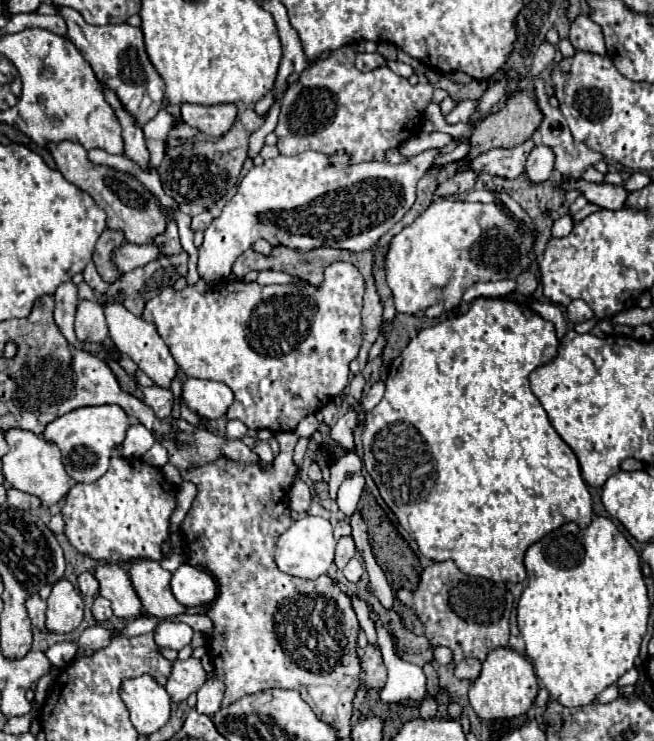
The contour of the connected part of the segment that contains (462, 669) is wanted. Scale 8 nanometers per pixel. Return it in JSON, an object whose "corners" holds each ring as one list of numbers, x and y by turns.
{"corners":[[467,658,467,662,461,662,455,666,455,676,457,678,467,678,467,680,475,680,481,672,481,662,475,658]]}

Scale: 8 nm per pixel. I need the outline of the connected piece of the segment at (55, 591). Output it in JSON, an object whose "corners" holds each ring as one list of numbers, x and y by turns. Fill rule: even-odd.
{"corners":[[65,578,53,584,47,598,47,630,71,632,83,620,83,600,79,590]]}

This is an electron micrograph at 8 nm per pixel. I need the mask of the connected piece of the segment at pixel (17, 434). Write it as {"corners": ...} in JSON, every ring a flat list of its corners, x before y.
{"corners":[[13,428,5,434,5,440,9,444,9,452,3,456,3,476,5,480,27,494,33,494,41,500,41,506,49,508,57,504,73,486,69,474,65,472,61,464,61,452,55,444,49,444,43,436,37,436,29,430]]}

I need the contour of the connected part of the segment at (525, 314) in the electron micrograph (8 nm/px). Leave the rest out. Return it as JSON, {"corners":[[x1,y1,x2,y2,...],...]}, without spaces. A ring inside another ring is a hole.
{"corners":[[477,298,471,302,469,310,465,314,459,314,455,318,447,318,431,328,421,330,407,348,391,362,389,366,389,378,385,382,385,394,381,402,367,412,365,428,361,434,361,448,363,448,363,464,371,478,375,480,381,498,385,504,395,512,401,526,415,538,419,544,419,550,423,556,443,562,453,560,457,568,467,576,481,576,495,582,525,582,527,572,523,566,523,558,527,548,541,540,551,530,575,522,581,528,587,528,593,520,593,500,587,490,585,480,581,478,579,460,573,454,573,450,561,440,561,436,555,432,551,422,547,420,547,412,543,410,541,402,535,398,535,394,529,388,529,374,555,358,557,354,557,336,555,326,547,320,543,320,539,314,535,314,529,307,515,304,511,300,503,298]]}

